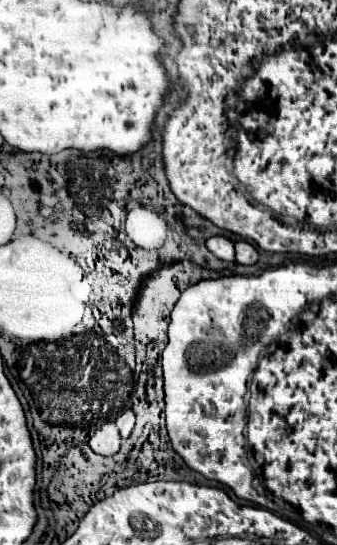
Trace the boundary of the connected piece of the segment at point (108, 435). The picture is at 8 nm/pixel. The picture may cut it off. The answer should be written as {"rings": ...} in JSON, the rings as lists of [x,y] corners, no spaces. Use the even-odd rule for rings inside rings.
{"rings":[[[105,421],[101,423],[93,435],[89,437],[89,447],[99,453],[99,455],[115,455],[121,447],[121,437],[119,437],[119,429],[113,421]]]}

